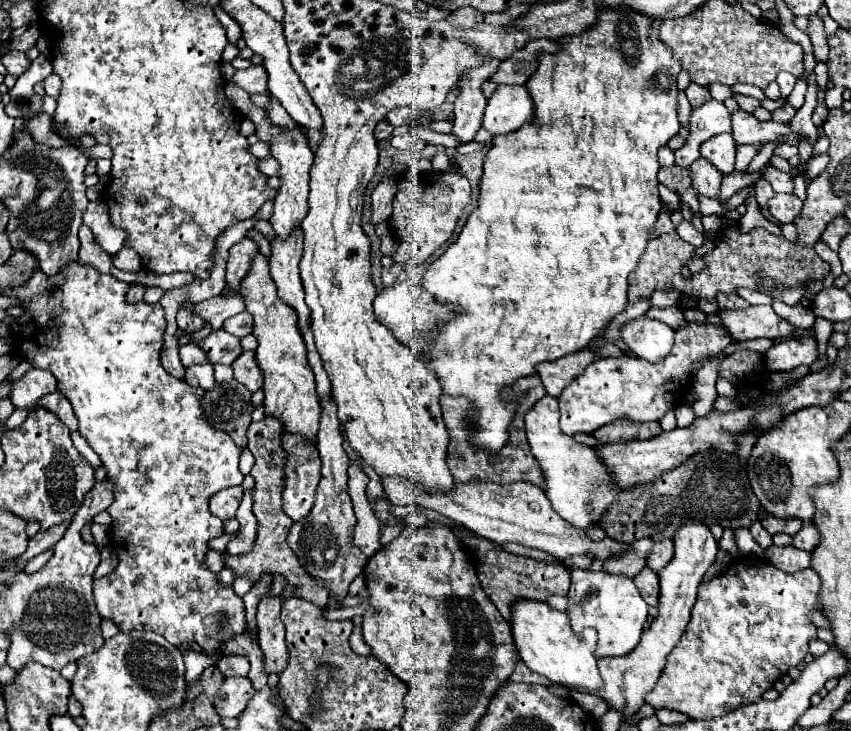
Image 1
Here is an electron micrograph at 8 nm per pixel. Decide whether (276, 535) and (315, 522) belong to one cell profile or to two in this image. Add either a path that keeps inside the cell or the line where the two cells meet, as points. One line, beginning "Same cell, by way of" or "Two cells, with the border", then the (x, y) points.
Two cells, with the border (295, 522), (288, 531), (286, 539), (288, 547), (300, 560), (304, 571), (315, 579)

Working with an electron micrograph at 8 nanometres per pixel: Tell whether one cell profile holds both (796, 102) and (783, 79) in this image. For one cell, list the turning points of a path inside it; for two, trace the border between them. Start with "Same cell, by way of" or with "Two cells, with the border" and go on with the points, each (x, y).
Two cells, with the border (786, 98), (790, 96), (792, 89), (794, 89), (794, 87), (796, 86), (797, 78)

